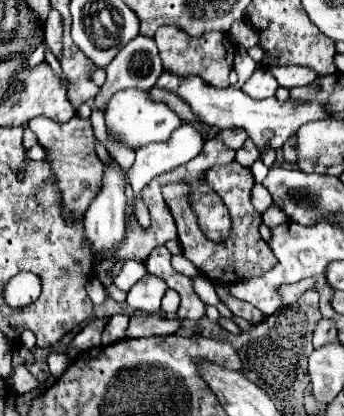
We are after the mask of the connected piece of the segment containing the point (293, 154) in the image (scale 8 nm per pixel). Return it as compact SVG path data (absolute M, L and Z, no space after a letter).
M291 135L289 141L283 145L283 157L285 157L285 163L297 165L297 135Z

